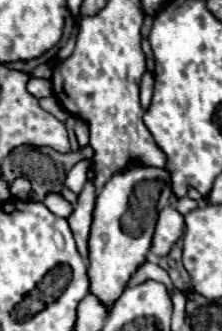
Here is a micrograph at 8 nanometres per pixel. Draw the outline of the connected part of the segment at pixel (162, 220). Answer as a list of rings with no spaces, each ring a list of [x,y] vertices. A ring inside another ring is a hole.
[[[165,206],[159,212],[159,220],[157,220],[151,252],[155,256],[165,256],[171,250],[171,246],[181,238],[183,226],[185,226],[183,214],[179,214],[177,208],[173,208],[173,206]]]

